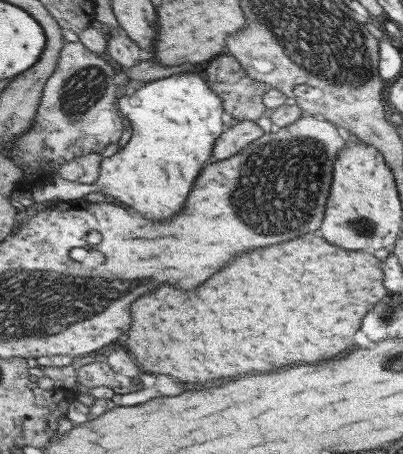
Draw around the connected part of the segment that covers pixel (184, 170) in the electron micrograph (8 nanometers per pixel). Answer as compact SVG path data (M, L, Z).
M176 73L148 82L130 96L121 94L118 108L128 119L133 136L127 146L103 159L99 180L88 187L52 176L51 181L34 188L34 202L77 200L82 198L84 192L94 190L107 193L109 200L133 207L155 220L169 218L183 210L195 178L213 156L215 141L225 131L225 108L221 95L199 74Z

